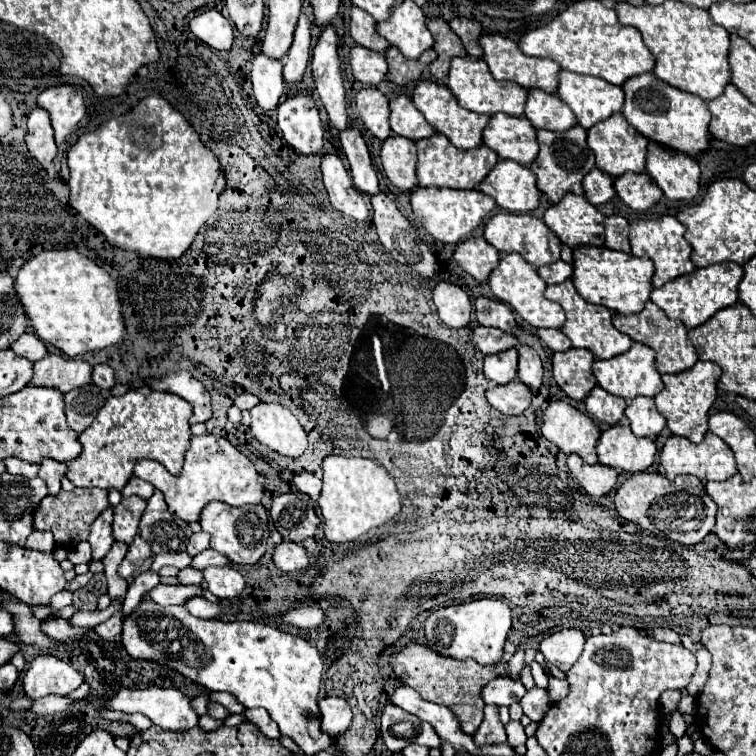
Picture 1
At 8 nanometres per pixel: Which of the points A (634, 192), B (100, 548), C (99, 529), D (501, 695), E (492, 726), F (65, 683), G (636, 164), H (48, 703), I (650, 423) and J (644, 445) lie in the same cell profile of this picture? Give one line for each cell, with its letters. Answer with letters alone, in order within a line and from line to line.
A
B C
D
E
F
G
H
I
J

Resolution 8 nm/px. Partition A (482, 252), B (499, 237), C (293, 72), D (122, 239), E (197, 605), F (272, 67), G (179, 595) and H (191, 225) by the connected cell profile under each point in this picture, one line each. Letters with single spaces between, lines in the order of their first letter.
A
B
C
D H
E
F
G

